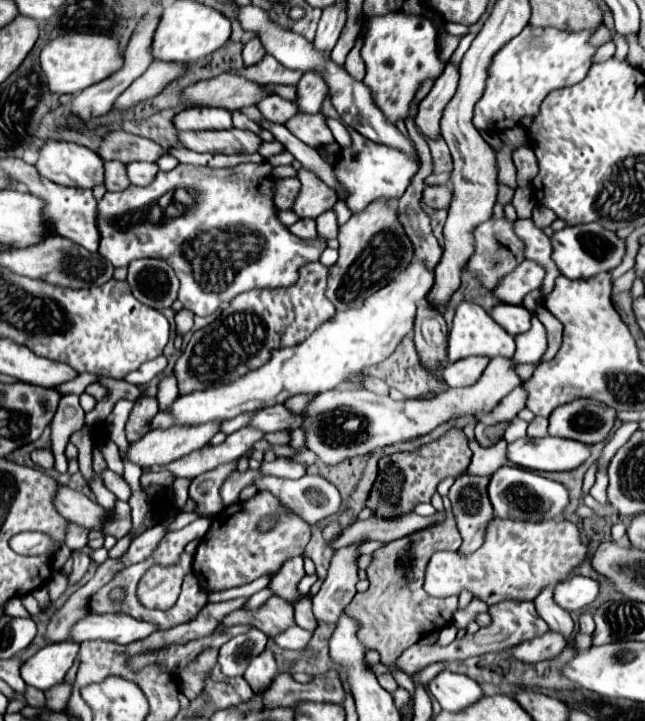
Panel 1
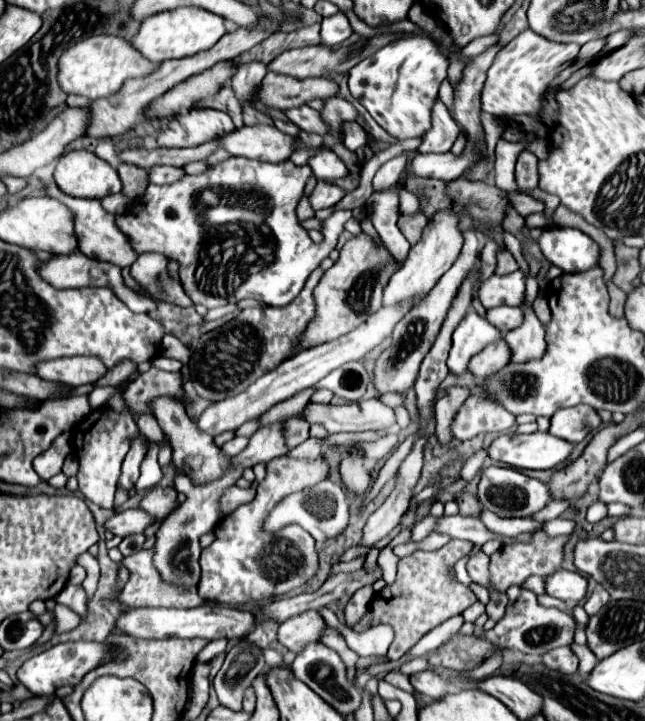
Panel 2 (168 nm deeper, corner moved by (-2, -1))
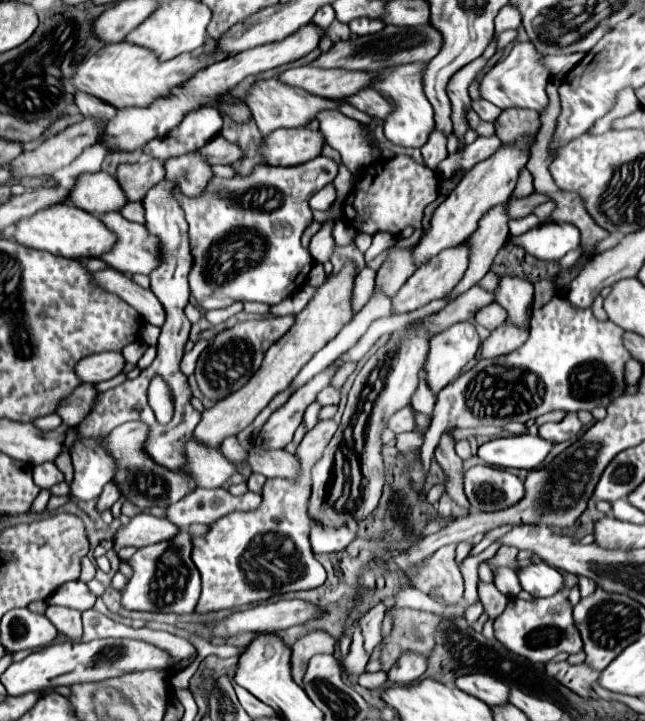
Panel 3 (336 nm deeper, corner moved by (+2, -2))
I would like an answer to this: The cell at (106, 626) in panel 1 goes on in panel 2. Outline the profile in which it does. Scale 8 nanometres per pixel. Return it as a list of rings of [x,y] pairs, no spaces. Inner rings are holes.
[[[202,605],[196,609],[130,609],[120,613],[114,627],[136,639],[170,639],[170,637],[184,637],[184,639],[204,637],[210,641],[216,637],[238,639],[248,631],[248,627],[252,627],[252,613],[236,609],[220,609],[212,605]]]

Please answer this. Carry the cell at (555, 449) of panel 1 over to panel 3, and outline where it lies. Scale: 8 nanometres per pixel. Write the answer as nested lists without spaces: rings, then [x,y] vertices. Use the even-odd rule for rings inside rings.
[[[520,434],[520,436],[502,436],[494,438],[478,448],[478,456],[500,468],[538,468],[550,452],[550,444],[540,436]]]

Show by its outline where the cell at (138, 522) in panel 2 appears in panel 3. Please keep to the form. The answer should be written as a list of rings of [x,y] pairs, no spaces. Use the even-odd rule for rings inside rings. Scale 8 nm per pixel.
[[[140,514],[140,516],[134,516],[126,526],[122,526],[122,530],[118,530],[116,540],[114,540],[114,550],[120,550],[122,546],[144,548],[160,540],[170,540],[178,532],[180,528],[166,518]]]

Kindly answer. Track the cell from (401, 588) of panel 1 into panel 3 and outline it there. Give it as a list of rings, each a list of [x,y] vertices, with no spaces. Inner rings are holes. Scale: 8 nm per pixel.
[[[448,544],[436,550],[424,562],[424,566],[418,570],[416,576],[408,576],[410,582],[424,594],[436,594],[448,604],[460,602],[464,594],[464,586],[462,586],[464,582],[458,564],[454,562],[454,550],[456,544]]]

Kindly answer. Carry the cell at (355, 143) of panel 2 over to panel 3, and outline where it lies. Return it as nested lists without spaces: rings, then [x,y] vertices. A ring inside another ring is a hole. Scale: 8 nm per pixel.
[[[318,156],[306,164],[280,168],[260,164],[250,176],[238,178],[212,178],[208,190],[200,198],[188,198],[178,194],[180,206],[190,226],[190,248],[192,248],[192,270],[190,290],[202,310],[228,308],[232,302],[266,302],[280,304],[292,292],[306,284],[308,272],[312,270],[312,256],[302,248],[300,236],[312,224],[312,210],[308,200],[338,174],[338,164],[326,156]]]

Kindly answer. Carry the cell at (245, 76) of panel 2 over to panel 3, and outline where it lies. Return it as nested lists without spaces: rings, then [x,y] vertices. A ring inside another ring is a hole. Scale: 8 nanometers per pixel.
[[[262,80],[262,82],[256,82],[252,88],[246,90],[246,102],[248,102],[250,110],[252,110],[252,116],[256,120],[256,126],[260,130],[260,134],[266,138],[270,132],[274,132],[278,128],[306,126],[316,118],[318,112],[322,112],[322,110],[338,110],[340,104],[344,104],[346,100],[332,100],[332,98],[316,96],[316,94],[306,92],[302,88],[282,84],[280,80]]]

